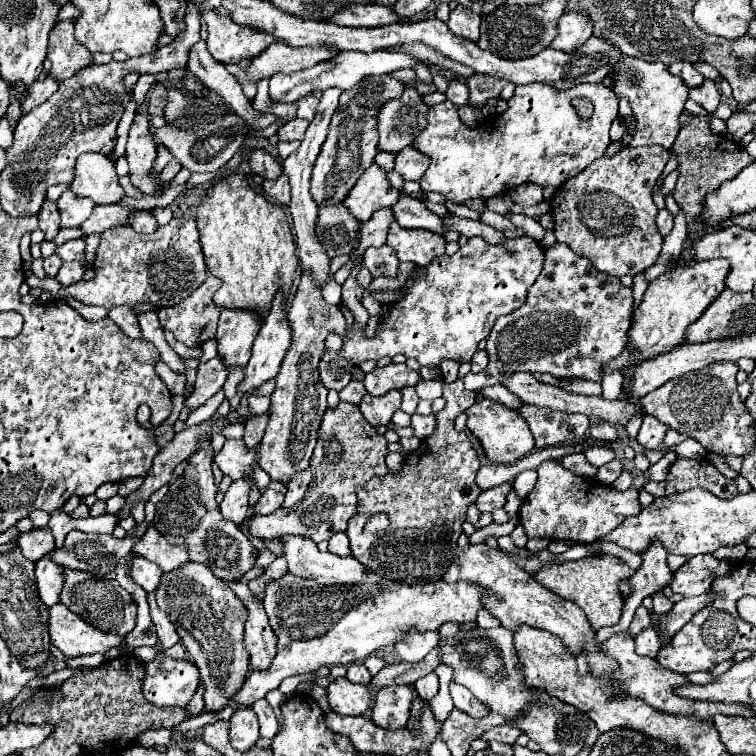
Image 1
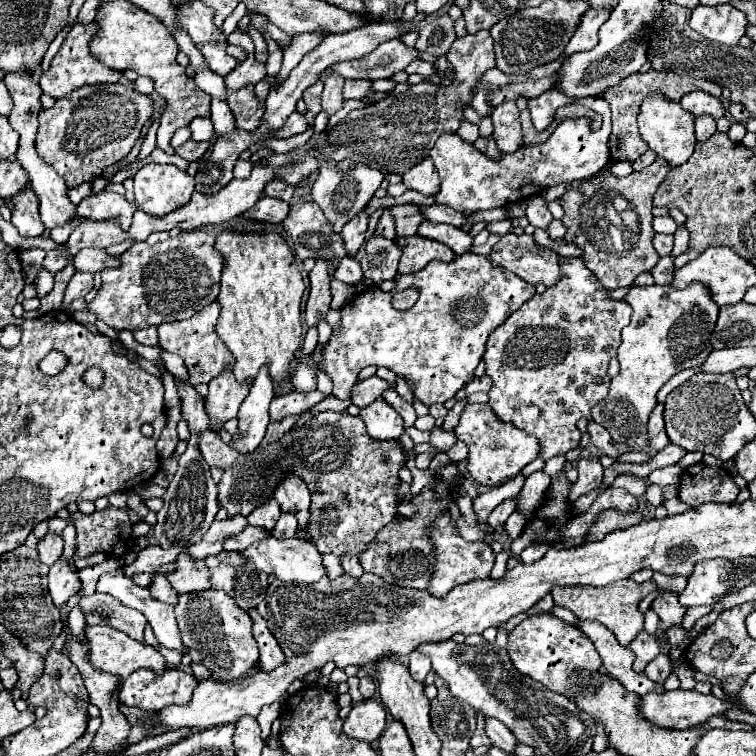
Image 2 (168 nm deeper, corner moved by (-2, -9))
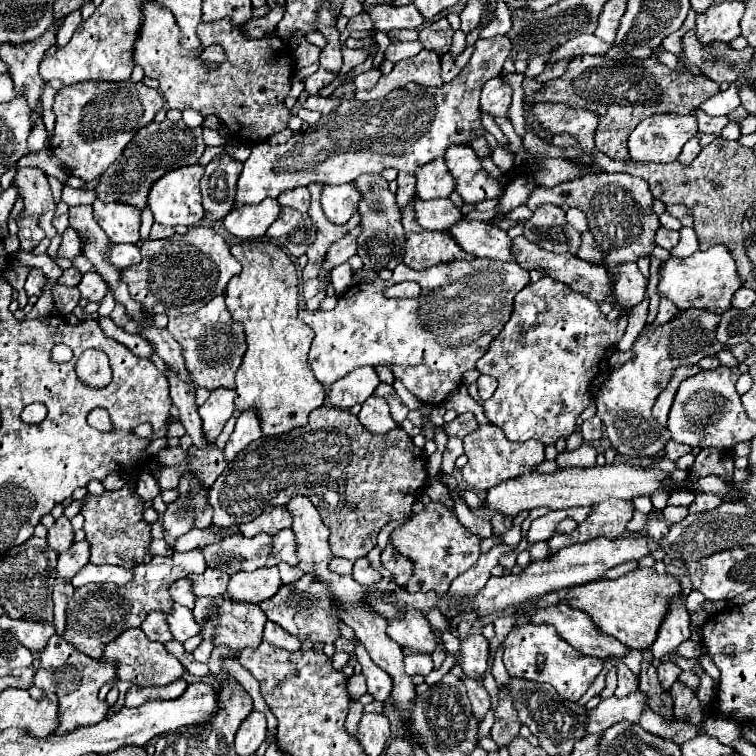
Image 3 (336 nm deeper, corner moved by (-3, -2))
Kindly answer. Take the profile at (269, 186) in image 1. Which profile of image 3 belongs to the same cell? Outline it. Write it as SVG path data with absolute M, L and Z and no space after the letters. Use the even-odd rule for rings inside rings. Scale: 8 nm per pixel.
M266 199L258 205L242 205L242 209L234 209L226 215L224 227L228 233L240 239L256 239L262 237L268 227L278 219L280 205L276 199Z

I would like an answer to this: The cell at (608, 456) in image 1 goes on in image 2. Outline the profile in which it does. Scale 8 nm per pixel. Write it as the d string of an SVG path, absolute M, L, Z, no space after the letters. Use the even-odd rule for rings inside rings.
M597 456L581 458L577 462L577 472L579 472L579 480L569 490L569 502L575 502L579 496L595 490L603 478L603 466Z

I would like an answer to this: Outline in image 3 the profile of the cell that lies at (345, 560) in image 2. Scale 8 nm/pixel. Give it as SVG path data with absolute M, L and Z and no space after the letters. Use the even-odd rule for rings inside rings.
M360 557L354 561L354 571L352 571L352 577L362 583L362 585L372 585L372 583L378 583L382 579L382 575L372 569L368 557Z

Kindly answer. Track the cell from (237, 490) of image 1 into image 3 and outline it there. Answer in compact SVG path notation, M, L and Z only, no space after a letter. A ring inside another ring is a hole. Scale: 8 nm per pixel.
M192 549L186 553L174 553L170 557L152 557L150 563L140 563L134 567L134 585L118 589L118 585L86 585L74 591L74 597L68 605L68 627L64 639L74 645L78 651L86 653L92 659L102 657L102 645L112 641L122 633L122 629L138 627L150 609L162 611L170 609L172 599L168 595L168 585L176 579L186 577L188 573L202 573L206 561L202 549Z

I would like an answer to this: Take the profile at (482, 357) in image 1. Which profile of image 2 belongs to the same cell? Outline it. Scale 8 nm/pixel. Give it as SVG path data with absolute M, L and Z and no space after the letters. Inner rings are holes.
M483 376L483 378L475 378L475 380L465 388L465 392L467 392L467 396L471 396L471 394L475 394L475 392L489 392L489 388L491 388L491 378L489 378L489 376Z

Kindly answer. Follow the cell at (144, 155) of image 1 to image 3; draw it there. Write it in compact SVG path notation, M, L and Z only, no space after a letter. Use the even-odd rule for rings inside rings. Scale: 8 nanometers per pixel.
M186 165L186 167L178 167L172 169L168 173L164 173L158 181L154 181L154 185L148 191L148 207L154 213L154 221L162 223L162 225L198 225L198 221L204 215L202 209L202 199L200 199L200 177L204 173L202 165Z

